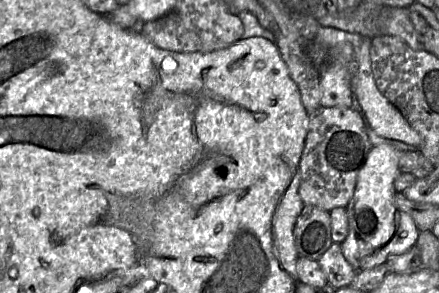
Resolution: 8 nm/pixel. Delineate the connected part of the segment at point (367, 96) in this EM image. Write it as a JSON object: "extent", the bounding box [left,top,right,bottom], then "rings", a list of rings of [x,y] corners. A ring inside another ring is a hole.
{"extent":[352,38,422,149],"rings":[[[363,38],[361,47],[357,53],[356,72],[352,80],[353,98],[356,97],[360,104],[360,112],[364,117],[366,127],[371,128],[380,137],[401,141],[419,149],[422,144],[420,134],[410,126],[403,114],[376,86],[371,69],[370,48],[371,39]]]}

